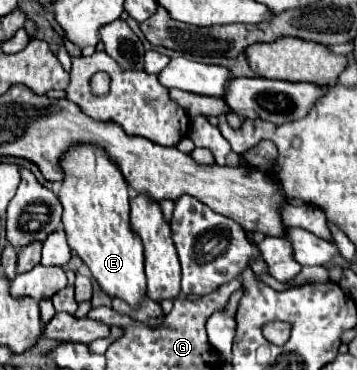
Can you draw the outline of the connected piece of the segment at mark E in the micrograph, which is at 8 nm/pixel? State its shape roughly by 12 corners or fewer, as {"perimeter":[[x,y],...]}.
{"perimeter":[[70,149],[58,197],[70,249],[106,295],[140,309],[144,249],[128,183]]}

